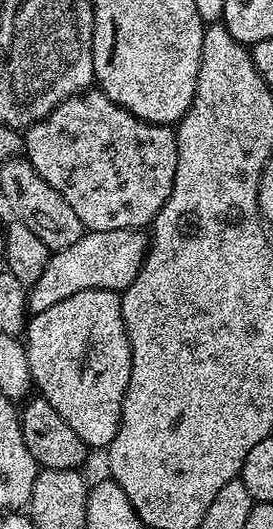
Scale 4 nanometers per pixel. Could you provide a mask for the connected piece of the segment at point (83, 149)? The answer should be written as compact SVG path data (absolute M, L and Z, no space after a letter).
M89 89L62 100L47 117L27 128L23 137L23 154L28 162L38 169L47 183L62 193L62 197L66 197L66 205L78 213L80 222L89 231L147 228L172 192L178 165L175 130L162 123L147 123L134 117L124 107L107 99L99 89Z

